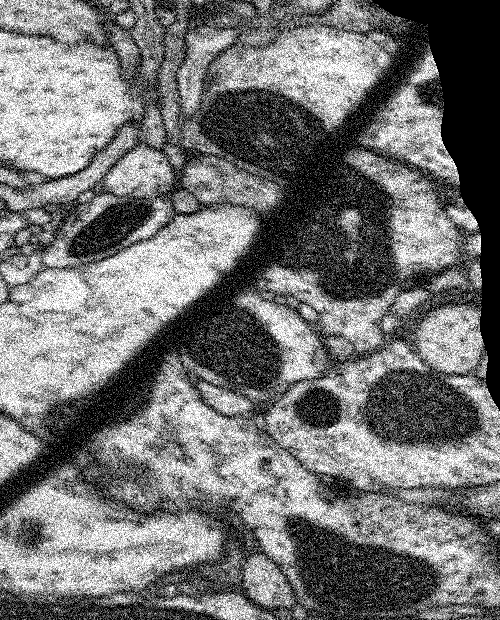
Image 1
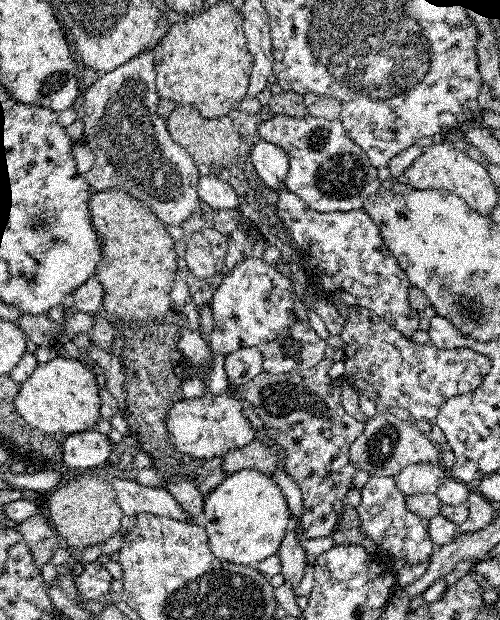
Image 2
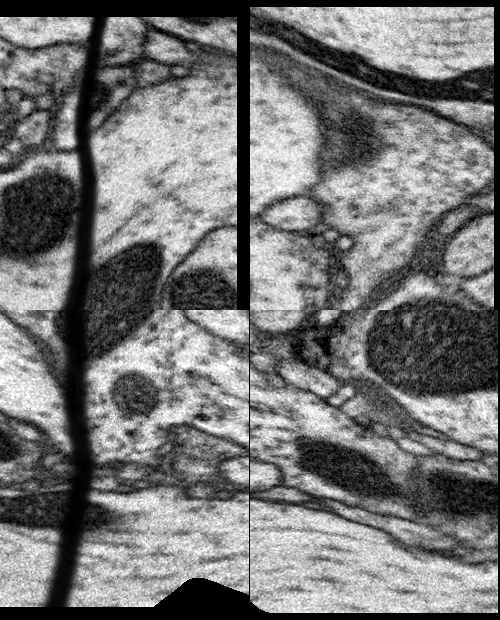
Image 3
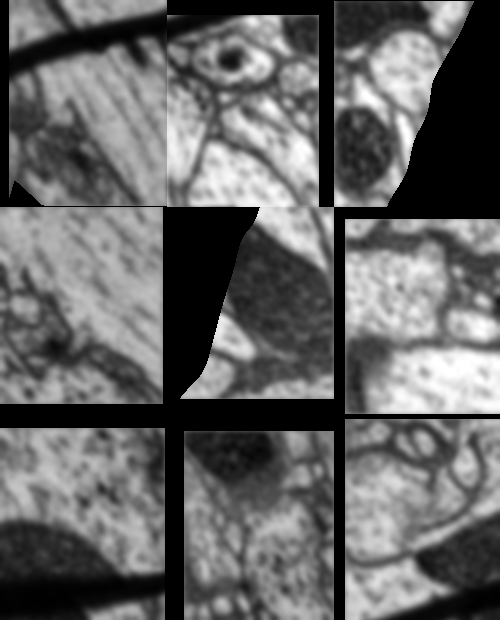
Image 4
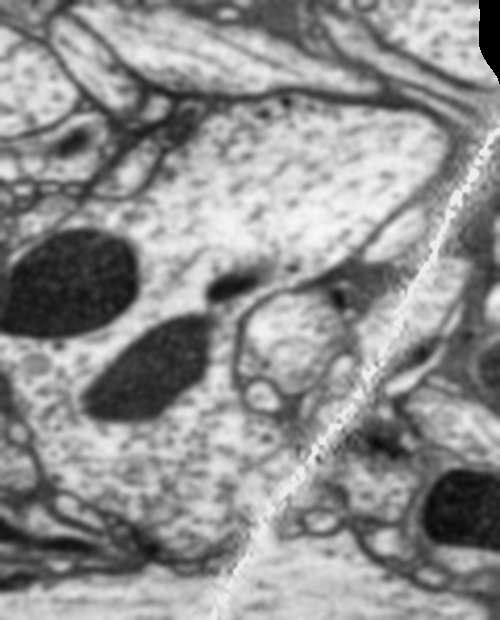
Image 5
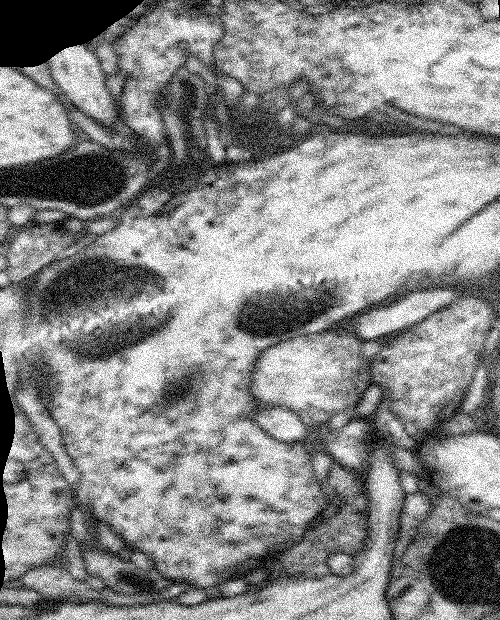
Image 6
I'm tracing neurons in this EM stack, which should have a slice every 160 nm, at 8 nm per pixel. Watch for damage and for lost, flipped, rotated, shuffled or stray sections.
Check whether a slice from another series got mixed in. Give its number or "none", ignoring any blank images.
2

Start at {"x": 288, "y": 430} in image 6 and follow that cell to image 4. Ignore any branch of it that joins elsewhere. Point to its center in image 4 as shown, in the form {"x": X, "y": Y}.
{"x": 467, "y": 470}

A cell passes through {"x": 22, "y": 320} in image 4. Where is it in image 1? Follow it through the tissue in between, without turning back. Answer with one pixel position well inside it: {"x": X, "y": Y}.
{"x": 264, "y": 582}

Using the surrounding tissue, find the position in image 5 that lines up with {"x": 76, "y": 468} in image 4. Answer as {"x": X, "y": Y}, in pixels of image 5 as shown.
{"x": 193, "y": 473}

